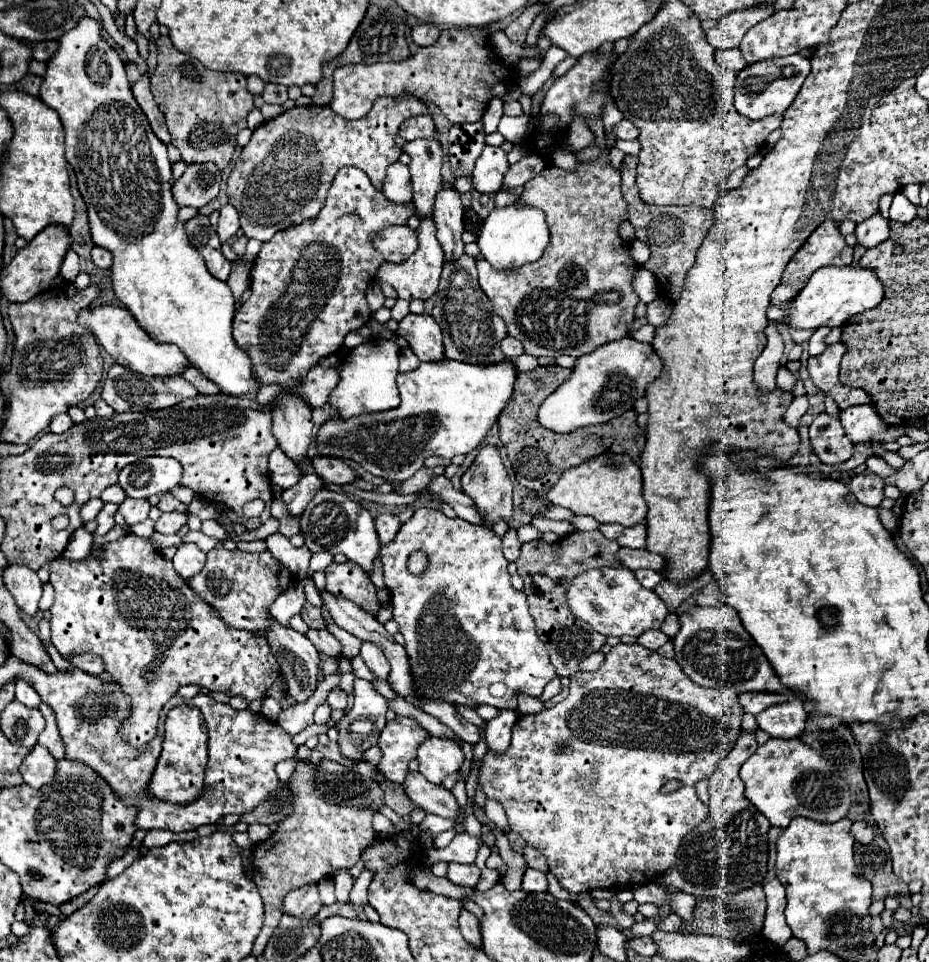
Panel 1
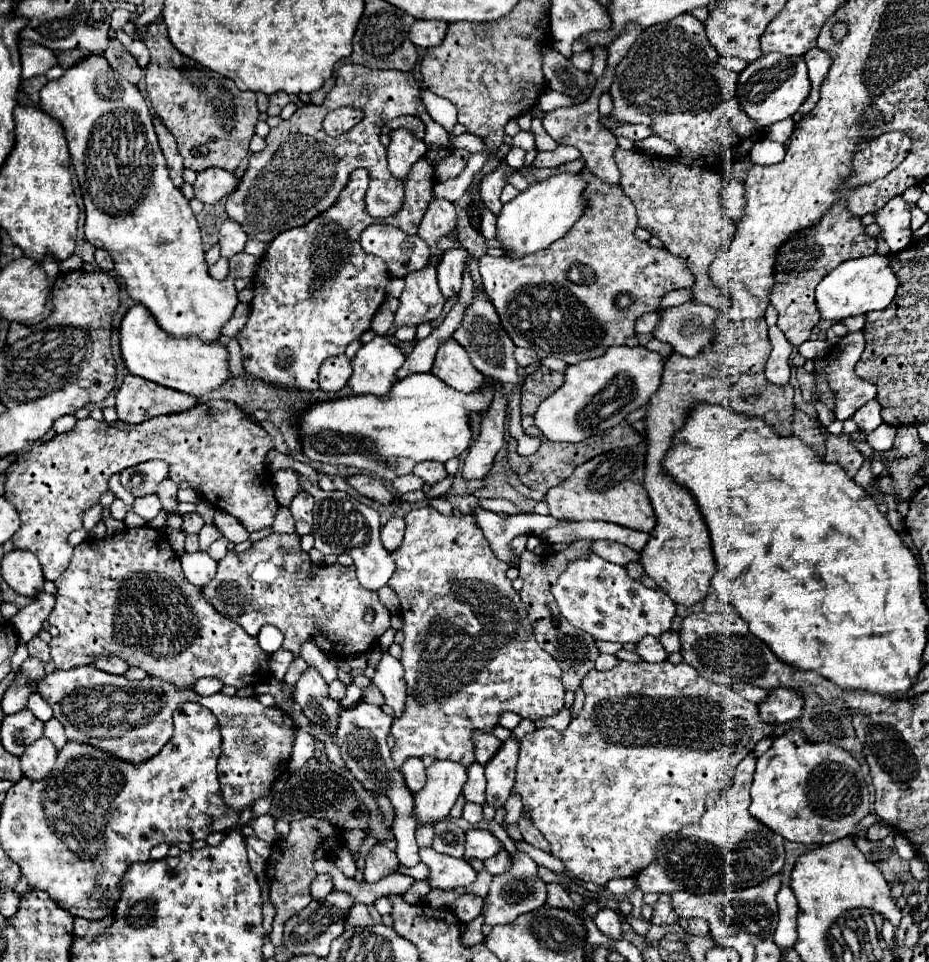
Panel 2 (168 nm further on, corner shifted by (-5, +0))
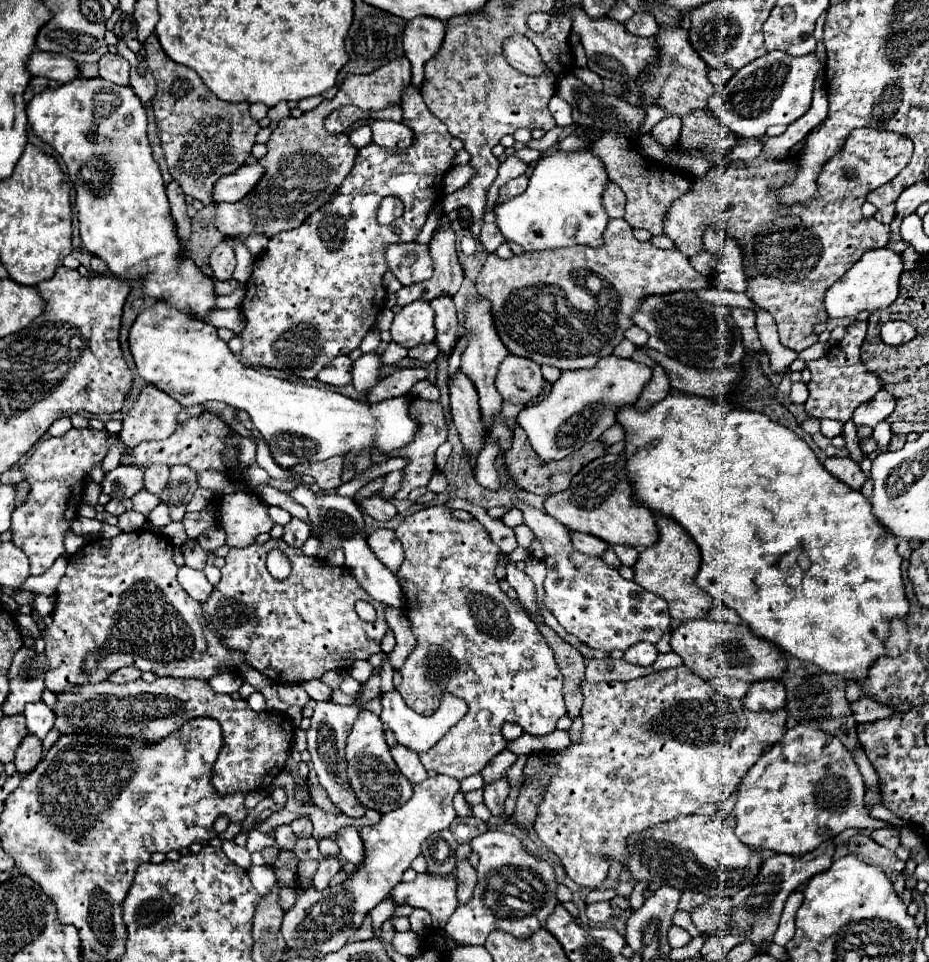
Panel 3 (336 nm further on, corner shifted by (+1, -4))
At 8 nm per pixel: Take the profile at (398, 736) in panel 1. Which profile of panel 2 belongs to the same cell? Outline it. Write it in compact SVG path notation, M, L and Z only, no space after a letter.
M432 507L412 509L406 515L404 543L392 553L392 559L396 571L388 585L400 597L400 613L404 619L400 663L408 685L406 711L402 719L394 719L392 723L392 735L396 739L392 757L398 769L408 757L424 755L470 767L476 761L472 731L492 733L504 711L512 711L530 721L560 713L566 693L560 681L560 665L550 653L538 647L526 607L506 577L508 565L490 551L472 515L442 515Z

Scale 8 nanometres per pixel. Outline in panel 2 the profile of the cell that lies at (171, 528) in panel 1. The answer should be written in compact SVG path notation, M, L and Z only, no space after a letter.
M190 513L190 515L184 515L184 531L186 533L198 533L202 527L204 527L204 519L198 515L198 513Z

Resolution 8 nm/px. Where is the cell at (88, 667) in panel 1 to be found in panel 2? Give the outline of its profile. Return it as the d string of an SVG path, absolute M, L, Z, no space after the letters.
M104 657L104 659L98 659L94 663L94 667L102 669L104 673L112 673L112 675L124 675L130 669L130 665L124 659L120 659L120 657Z

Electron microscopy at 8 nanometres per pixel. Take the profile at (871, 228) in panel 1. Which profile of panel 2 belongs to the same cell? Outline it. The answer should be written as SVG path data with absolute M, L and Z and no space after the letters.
M894 197L880 211L876 211L876 223L882 227L882 235L892 253L906 249L912 243L910 209L912 203L906 203L902 197Z

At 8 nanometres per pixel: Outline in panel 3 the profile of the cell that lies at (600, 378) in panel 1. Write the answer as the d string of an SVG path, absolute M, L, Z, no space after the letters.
M608 355L592 369L564 371L560 379L552 383L552 391L544 401L520 411L518 423L526 431L532 449L542 459L564 459L584 443L596 441L608 427L612 427L616 423L618 411L636 403L650 379L650 367L632 359Z

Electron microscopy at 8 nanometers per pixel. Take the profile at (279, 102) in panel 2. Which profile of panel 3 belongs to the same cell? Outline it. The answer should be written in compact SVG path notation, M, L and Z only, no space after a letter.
M278 103L276 107L270 107L270 109L268 109L268 119L270 119L270 121L280 121L280 119L284 119L284 117L288 117L288 115L290 115L288 103Z

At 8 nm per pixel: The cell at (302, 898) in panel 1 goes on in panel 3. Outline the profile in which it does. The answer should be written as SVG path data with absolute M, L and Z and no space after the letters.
M322 859L320 867L318 867L316 875L314 875L314 889L316 891L324 891L338 869L340 869L340 861L338 859Z

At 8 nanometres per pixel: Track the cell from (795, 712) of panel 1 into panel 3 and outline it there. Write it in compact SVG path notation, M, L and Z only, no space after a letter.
M764 681L764 683L754 683L748 691L748 697L742 699L742 703L750 711L778 711L786 705L786 687L776 681Z

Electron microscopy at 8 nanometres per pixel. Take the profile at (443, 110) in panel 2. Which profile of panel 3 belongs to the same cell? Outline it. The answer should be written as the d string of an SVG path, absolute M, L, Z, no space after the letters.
M420 17L406 23L404 29L404 51L412 63L412 85L422 87L424 63L436 55L444 39L444 23L432 17Z

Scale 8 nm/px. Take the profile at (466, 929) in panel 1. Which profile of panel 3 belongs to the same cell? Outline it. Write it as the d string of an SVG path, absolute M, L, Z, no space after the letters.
M470 861L458 863L456 879L458 879L458 889L456 889L458 905L466 905L472 899L472 893L476 887L476 869L470 865Z

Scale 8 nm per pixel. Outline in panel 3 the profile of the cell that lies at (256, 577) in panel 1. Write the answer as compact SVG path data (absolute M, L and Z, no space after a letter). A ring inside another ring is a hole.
M270 539L270 541L266 541L264 545L252 543L252 545L242 547L242 549L236 549L236 547L230 549L230 553L226 555L226 565L222 567L222 579L214 585L214 591L212 591L210 597L202 603L202 609L204 609L204 615L206 615L206 621L208 621L210 631L212 631L214 635L218 635L224 645L228 645L228 647L232 647L232 649L244 651L244 653L246 653L246 663L248 663L250 667L258 669L260 673L264 673L266 677L270 677L274 683L302 683L302 681L310 681L310 679L320 679L326 671L332 671L332 669L346 671L346 669L350 669L350 665L352 665L354 661L358 661L358 659L368 659L372 653L380 653L380 641L382 641L384 633L388 631L388 623L386 623L386 619L384 619L384 605L378 603L378 601L374 601L374 599L356 583L356 579L352 579L352 575L350 575L344 567L334 567L334 565L330 565L330 563L326 563L326 561L322 563L318 557L306 557L300 549L290 547L284 539ZM274 547L278 547L278 549L290 549L292 573L290 573L286 579L282 579L282 581L280 581L280 579L274 579L274 577L268 573L268 569L266 569L266 553L268 553L270 549L274 549ZM358 599L364 599L364 601L368 601L370 605L374 605L376 615L378 615L374 623L366 623L366 621L362 621L362 619L356 615L354 603L356 603Z

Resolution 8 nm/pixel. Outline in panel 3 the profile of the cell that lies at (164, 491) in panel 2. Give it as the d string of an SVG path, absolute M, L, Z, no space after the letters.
M152 465L144 471L144 485L150 493L154 495L162 495L164 487L168 485L168 475L170 475L170 469L164 467L164 465Z

